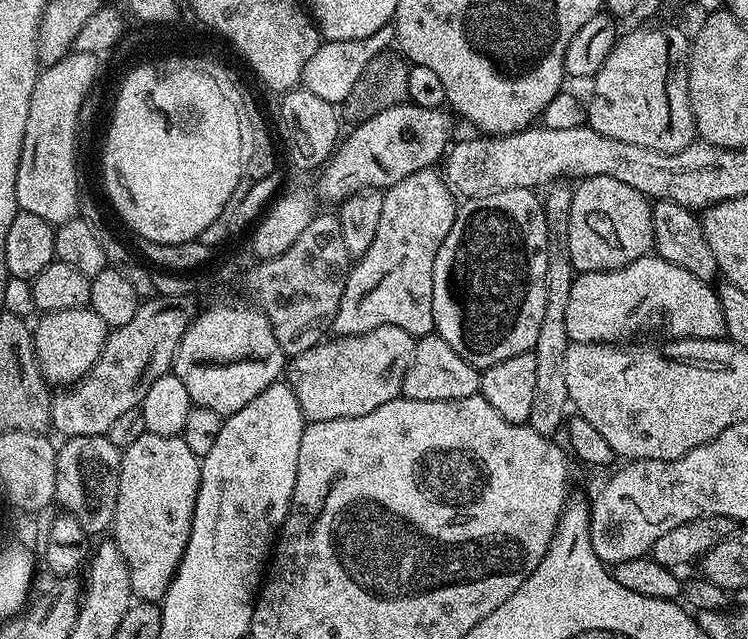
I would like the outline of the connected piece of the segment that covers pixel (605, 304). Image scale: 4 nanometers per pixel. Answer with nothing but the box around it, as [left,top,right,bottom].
[566,254,725,344]

